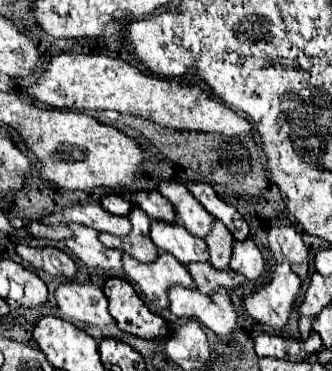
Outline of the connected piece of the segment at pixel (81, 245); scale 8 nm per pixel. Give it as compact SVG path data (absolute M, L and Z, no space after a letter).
M70 224L72 238L66 240L66 246L72 250L76 258L80 258L90 268L102 268L102 270L122 270L122 256L120 250L110 250L102 246L98 240L98 232L94 228L82 226L82 224Z

